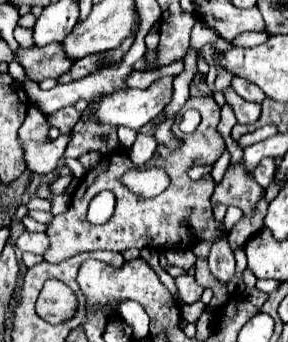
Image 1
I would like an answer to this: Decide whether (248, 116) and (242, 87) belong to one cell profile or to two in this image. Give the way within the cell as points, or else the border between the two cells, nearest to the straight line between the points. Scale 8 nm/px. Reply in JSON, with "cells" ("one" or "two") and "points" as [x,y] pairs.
{"cells":"two","points":[[230,87],[233,88],[233,90],[235,90],[235,92],[239,94],[239,96],[241,96],[241,98],[262,105]]}

